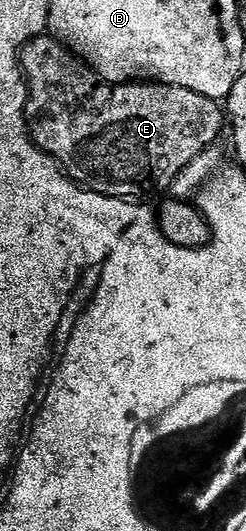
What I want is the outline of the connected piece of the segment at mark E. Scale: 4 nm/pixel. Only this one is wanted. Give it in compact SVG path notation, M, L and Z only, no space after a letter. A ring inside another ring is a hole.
M40 36L27 43L21 51L21 61L23 63L23 76L27 84L27 125L31 131L31 139L37 143L41 149L54 158L60 166L67 172L67 177L72 178L79 185L87 189L104 194L110 198L126 198L128 200L142 199L142 194L159 194L162 190L167 190L179 178L182 170L187 170L215 141L219 138L223 126L225 130L225 110L216 99L209 96L201 96L201 92L189 92L189 88L180 86L160 86L158 84L144 84L136 80L126 84L116 84L105 82L86 62L75 57L58 38L54 36Z

